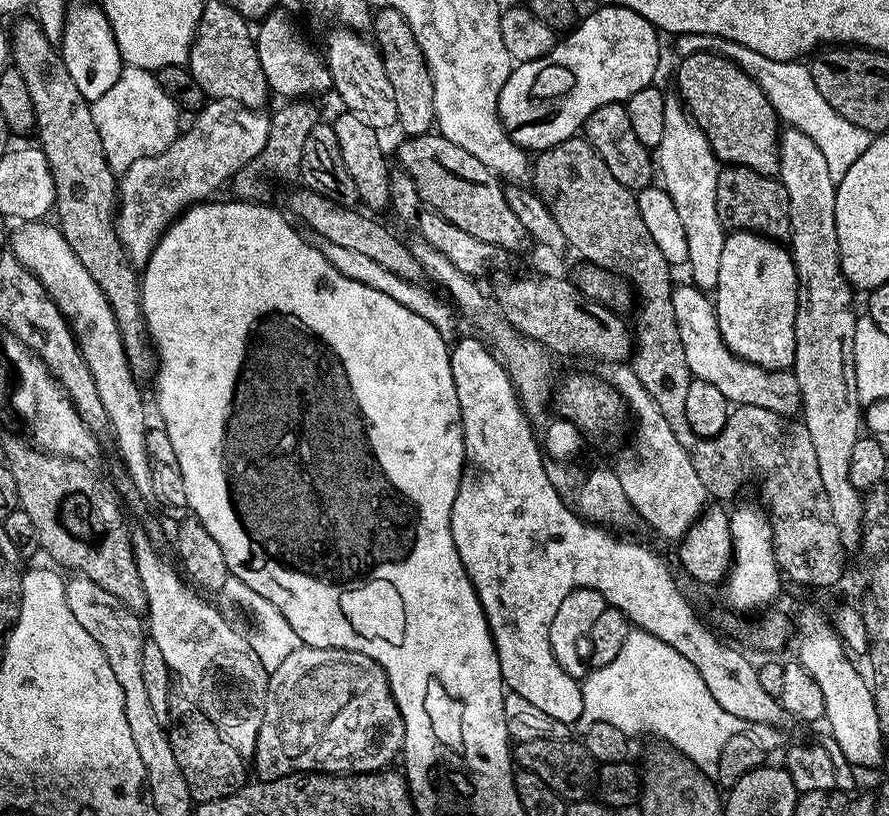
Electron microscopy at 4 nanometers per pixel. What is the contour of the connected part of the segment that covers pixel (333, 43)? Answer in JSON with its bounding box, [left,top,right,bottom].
[326,30,398,130]

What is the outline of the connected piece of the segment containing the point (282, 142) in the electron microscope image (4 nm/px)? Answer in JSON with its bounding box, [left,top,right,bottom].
[234,98,322,202]

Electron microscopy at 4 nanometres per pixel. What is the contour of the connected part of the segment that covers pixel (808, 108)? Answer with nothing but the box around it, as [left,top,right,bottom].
[676,34,873,182]

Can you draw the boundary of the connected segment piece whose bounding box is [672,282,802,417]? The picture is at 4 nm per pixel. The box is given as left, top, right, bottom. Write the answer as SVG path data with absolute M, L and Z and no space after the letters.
M691 282L677 287L672 293L674 318L678 326L678 338L686 354L686 366L695 379L710 382L710 386L722 390L722 394L733 405L749 404L774 410L779 416L795 417L801 411L798 378L792 370L772 370L760 368L738 356L732 355L724 345L724 335L718 330L716 306L708 300L703 291Z

